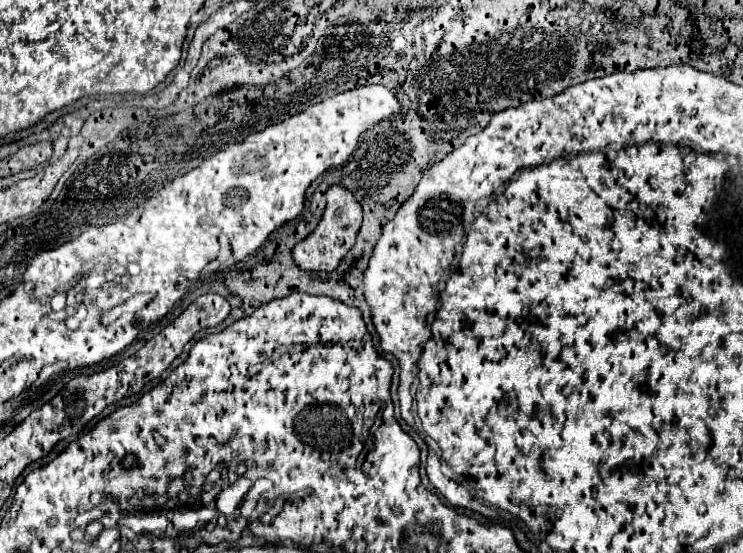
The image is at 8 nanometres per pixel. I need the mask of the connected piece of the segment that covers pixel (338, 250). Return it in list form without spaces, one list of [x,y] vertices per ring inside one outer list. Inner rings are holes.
[[[334,184],[326,192],[326,198],[328,198],[328,204],[326,204],[326,210],[324,210],[320,224],[302,244],[296,244],[296,248],[294,248],[294,260],[304,270],[328,270],[328,272],[332,272],[338,266],[340,258],[354,246],[356,234],[358,234],[360,224],[362,224],[362,206],[354,198],[354,194],[348,192],[348,188]]]

